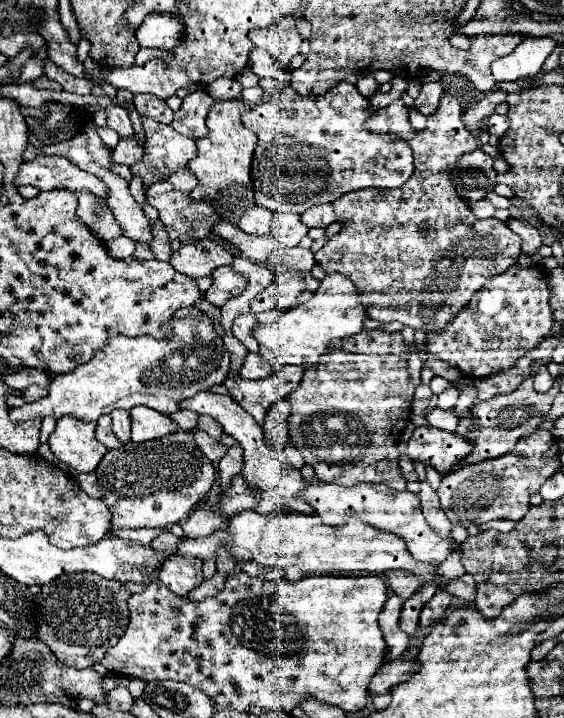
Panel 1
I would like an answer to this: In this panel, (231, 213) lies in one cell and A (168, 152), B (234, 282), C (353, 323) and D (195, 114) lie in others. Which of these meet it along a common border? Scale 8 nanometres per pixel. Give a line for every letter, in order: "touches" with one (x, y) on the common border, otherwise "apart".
A: touches (195, 153)
B: apart
C: apart
D: touches (205, 122)

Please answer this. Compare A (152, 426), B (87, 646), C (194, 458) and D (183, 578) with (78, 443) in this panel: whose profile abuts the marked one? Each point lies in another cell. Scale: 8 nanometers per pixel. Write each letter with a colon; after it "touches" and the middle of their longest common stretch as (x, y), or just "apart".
A: apart
B: apart
C: touches (100, 460)
D: apart

